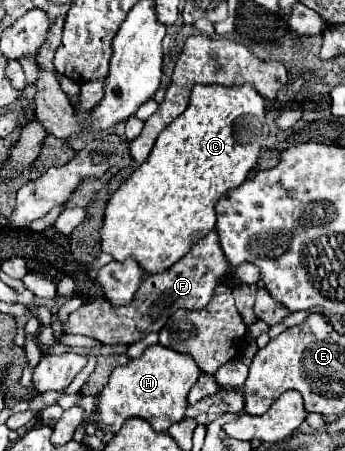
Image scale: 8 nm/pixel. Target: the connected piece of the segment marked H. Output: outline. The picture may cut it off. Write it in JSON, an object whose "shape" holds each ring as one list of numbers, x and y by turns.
{"shape":[[153,344,149,346,141,358,131,360,127,366,117,366,111,372,107,390,99,394,97,404,97,424,103,430,117,432,127,418,139,416,145,418,153,430,165,432,171,424,183,420,187,410,187,394,191,386,197,382,201,370,195,366,195,360,189,354,179,354,171,348]]}

